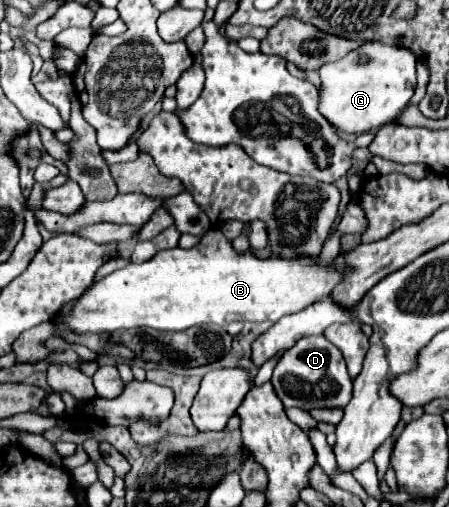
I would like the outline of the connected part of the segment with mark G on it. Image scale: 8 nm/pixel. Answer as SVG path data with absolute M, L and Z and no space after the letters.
M376 41L362 45L340 61L322 65L318 71L324 85L320 91L320 113L344 133L378 131L382 125L392 123L412 99L416 89L416 61L418 57L410 49Z

